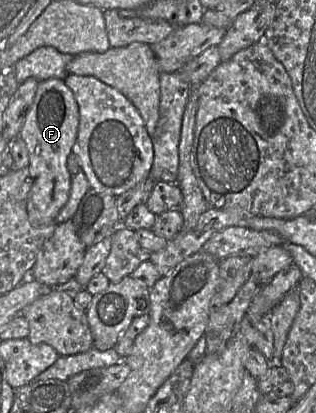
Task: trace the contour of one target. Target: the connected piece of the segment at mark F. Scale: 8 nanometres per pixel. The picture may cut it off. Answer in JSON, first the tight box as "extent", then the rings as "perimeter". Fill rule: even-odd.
{"extent":[18,78,79,227],"perimeter":[[[49,78],[39,82],[33,103],[26,115],[18,138],[21,138],[28,149],[28,169],[33,179],[27,201],[27,213],[34,227],[43,227],[54,221],[67,203],[71,187],[71,174],[67,169],[67,159],[77,138],[79,127],[79,107],[73,92],[58,78]]]}

